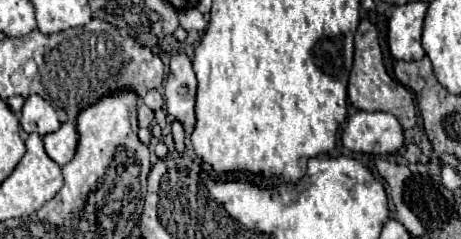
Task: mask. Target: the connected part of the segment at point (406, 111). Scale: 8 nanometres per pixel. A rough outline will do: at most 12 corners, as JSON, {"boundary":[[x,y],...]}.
{"boundary":[[366,19],[354,35],[348,99],[388,111],[410,131],[414,97],[386,73],[378,31]]}

